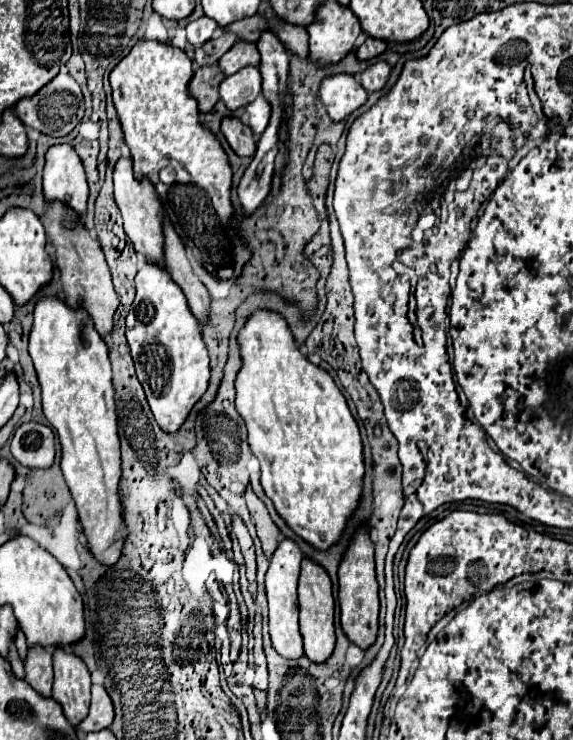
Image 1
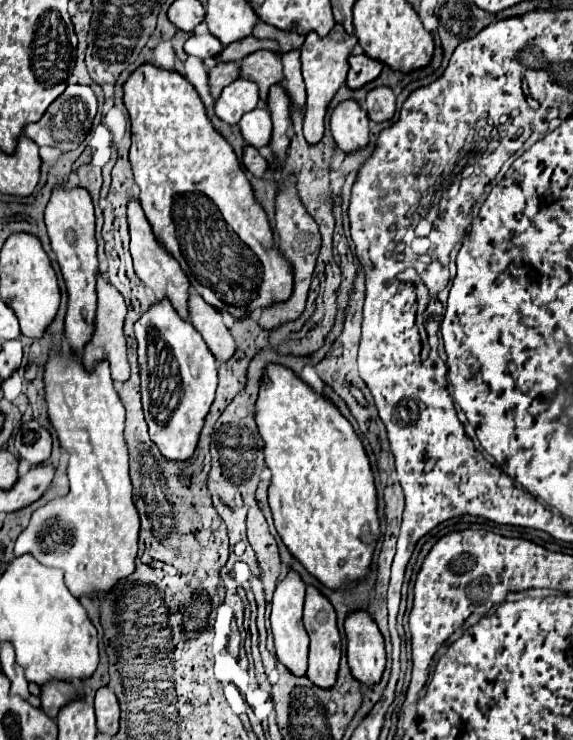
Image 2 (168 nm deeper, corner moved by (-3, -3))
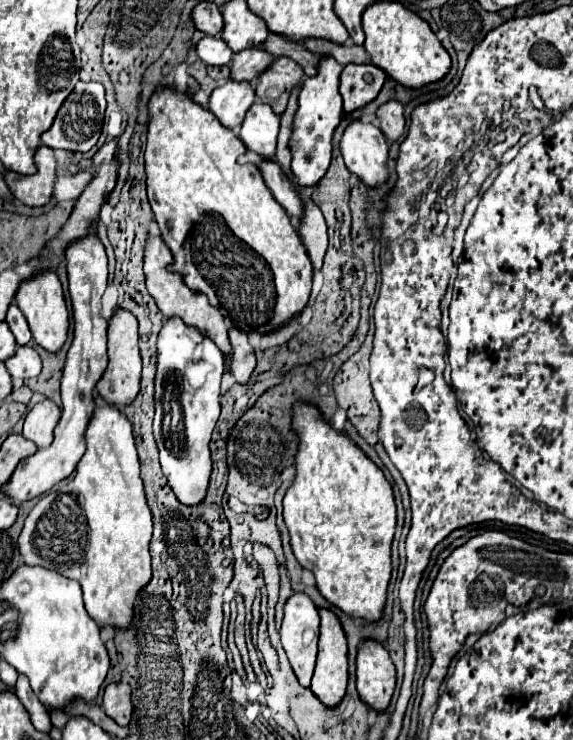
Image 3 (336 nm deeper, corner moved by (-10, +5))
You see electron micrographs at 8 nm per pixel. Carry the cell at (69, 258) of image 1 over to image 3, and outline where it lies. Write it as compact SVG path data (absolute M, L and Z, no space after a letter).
M117 310L109 322L109 342L107 342L107 354L109 354L109 366L103 372L103 378L97 384L99 396L115 406L125 406L127 402L133 402L139 394L139 382L141 382L141 354L137 346L137 320L133 314L125 310Z

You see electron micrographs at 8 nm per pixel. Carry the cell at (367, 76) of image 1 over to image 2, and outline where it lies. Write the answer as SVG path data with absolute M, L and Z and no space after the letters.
M378 86L368 92L366 96L366 110L368 118L374 122L390 120L396 112L396 96L390 86Z

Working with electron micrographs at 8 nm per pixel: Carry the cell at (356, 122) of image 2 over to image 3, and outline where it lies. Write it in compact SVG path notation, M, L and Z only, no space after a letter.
M361 120L351 122L341 140L345 166L355 174L365 188L377 188L389 180L387 168L387 140L383 132Z

